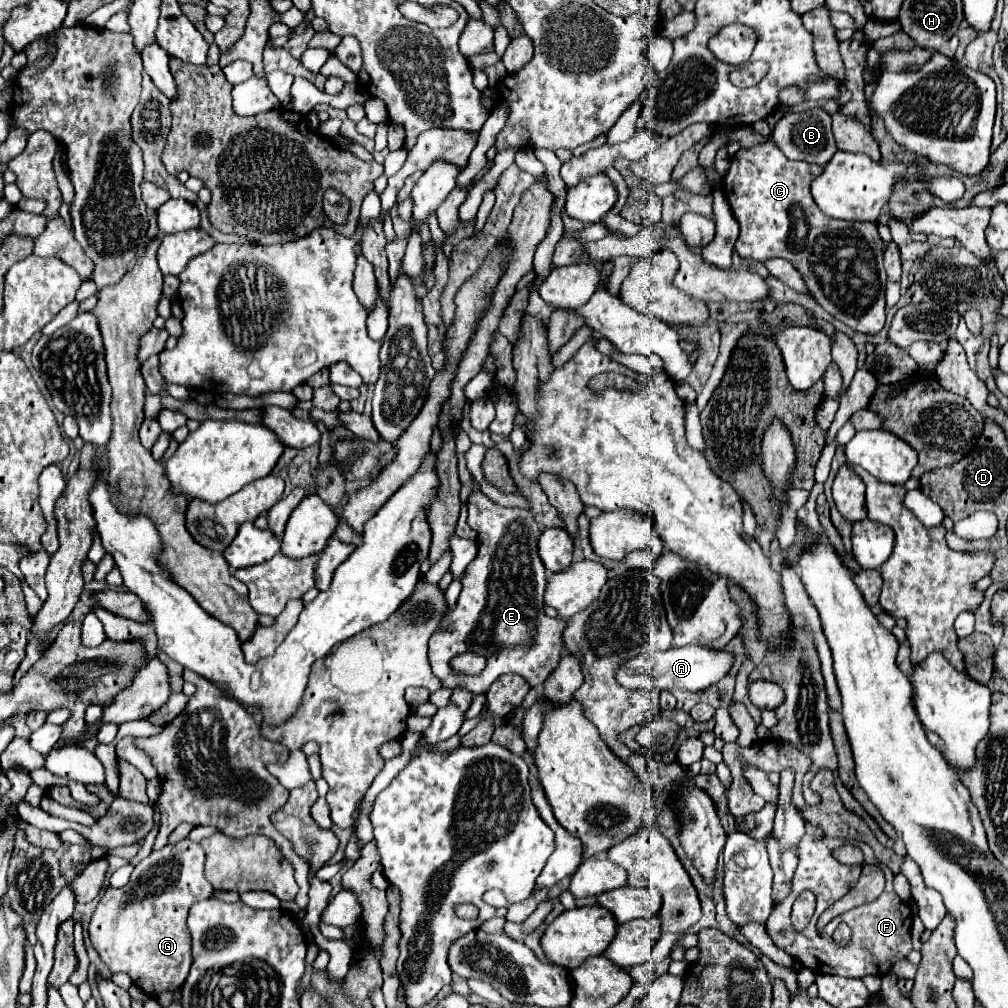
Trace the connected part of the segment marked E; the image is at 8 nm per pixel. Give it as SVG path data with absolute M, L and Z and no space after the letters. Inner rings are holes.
M482 492L472 494L468 500L468 524L478 532L478 556L466 568L466 576L462 580L464 588L460 592L456 608L444 618L444 628L436 632L430 640L432 670L446 688L462 686L474 694L486 692L500 674L518 674L532 688L538 688L556 668L556 662L564 652L562 634L566 630L566 620L548 618L544 614L542 598L544 598L546 576L544 576L544 564L536 548L536 540L540 536L538 524L534 522L530 510L504 508L492 502L488 496L482 496ZM462 652L478 652L478 656L486 658L486 668L478 676L466 676L454 672L450 660Z

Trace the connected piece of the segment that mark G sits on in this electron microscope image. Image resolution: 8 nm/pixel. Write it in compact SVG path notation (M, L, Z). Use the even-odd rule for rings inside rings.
M182 840L176 846L164 846L162 850L152 852L134 868L128 886L106 888L88 926L92 948L98 952L110 974L128 974L132 984L144 990L148 996L158 996L164 990L180 990L192 964L186 916L194 902L210 898L212 892L212 884L204 878L204 850L200 844Z

